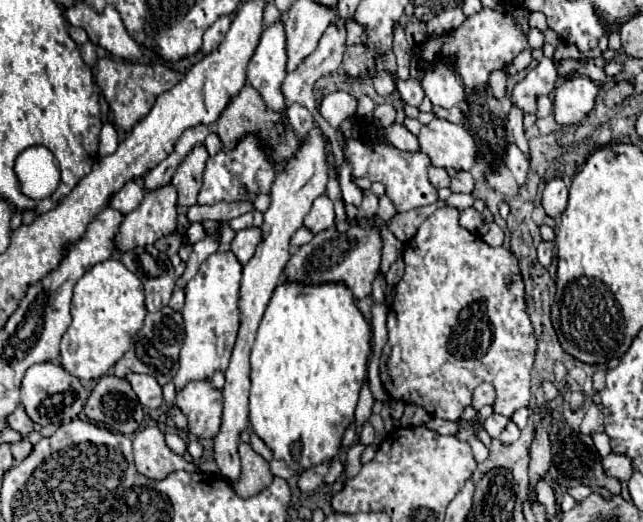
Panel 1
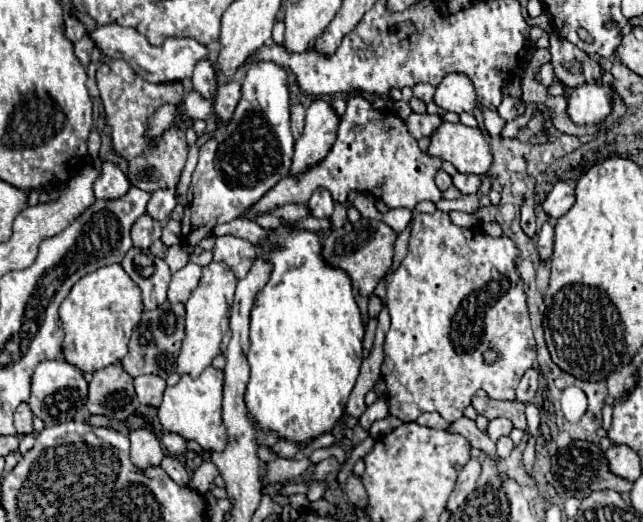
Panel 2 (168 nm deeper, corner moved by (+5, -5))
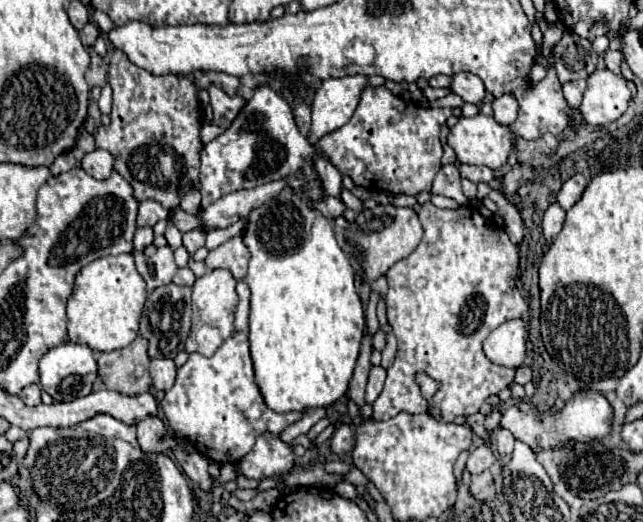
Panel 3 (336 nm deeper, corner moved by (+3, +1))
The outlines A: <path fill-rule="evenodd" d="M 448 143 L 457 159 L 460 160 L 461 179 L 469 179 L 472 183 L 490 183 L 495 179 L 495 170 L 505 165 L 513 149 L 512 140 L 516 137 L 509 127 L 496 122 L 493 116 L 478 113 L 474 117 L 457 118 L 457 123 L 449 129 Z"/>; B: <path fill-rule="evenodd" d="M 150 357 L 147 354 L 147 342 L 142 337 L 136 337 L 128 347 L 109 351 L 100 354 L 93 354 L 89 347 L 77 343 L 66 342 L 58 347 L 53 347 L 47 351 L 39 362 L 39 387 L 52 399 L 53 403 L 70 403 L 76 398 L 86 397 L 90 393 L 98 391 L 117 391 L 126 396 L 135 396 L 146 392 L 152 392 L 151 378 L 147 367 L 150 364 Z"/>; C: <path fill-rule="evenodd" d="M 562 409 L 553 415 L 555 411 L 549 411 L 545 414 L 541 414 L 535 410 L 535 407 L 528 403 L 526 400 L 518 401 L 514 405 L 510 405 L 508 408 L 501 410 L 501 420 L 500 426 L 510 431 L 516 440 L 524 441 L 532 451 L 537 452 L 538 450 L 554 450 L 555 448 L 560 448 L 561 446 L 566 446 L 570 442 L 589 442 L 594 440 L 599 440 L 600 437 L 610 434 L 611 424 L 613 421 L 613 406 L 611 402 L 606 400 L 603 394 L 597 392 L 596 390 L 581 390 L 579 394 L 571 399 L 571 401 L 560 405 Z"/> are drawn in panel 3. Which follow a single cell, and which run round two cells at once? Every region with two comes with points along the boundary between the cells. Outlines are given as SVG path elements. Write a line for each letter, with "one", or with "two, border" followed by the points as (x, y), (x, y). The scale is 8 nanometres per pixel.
A: two, border (462, 164), (485, 165), (494, 170)
B: two, border (96, 355), (94, 357), (96, 361), (96, 375), (92, 384), (93, 391)
C: one

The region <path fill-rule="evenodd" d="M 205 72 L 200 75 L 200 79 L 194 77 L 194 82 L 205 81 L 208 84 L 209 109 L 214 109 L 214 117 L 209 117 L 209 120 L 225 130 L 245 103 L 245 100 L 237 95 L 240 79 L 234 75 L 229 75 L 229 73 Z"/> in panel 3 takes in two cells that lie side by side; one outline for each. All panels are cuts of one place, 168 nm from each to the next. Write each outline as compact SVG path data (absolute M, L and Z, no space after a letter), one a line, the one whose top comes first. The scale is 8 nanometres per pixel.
M205 71L200 75L200 79L194 77L194 82L205 81L207 84L217 85L219 89L222 89L225 94L230 96L237 96L237 92L240 87L240 79L229 73L217 72L217 71Z
M208 84L207 90L210 97L209 109L214 109L214 117L209 117L211 123L225 130L230 126L235 116L242 109L245 100L241 96L225 94L217 85Z

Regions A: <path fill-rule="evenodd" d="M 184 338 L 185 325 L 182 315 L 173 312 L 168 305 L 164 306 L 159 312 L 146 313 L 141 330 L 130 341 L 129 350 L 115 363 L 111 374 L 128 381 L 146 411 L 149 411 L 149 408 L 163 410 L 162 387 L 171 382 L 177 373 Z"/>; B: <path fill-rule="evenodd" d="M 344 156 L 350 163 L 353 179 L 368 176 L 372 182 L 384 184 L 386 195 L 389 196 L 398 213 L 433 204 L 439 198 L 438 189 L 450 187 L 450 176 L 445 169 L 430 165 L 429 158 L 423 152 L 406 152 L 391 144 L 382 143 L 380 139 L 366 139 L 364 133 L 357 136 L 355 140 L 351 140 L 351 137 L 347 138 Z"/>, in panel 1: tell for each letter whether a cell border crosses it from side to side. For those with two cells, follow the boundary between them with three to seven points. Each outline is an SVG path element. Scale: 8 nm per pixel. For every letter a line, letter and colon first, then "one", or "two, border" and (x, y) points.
A: two, border (123, 377), (129, 371), (146, 373), (161, 387)
B: two, border (430, 165), (427, 168), (427, 178), (437, 189)

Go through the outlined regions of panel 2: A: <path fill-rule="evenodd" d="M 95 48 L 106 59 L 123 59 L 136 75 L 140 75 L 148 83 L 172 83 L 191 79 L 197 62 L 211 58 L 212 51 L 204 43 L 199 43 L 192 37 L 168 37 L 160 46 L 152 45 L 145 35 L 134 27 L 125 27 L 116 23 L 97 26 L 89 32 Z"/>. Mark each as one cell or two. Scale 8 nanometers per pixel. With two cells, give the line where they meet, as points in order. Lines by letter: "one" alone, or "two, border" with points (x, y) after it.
A: one

